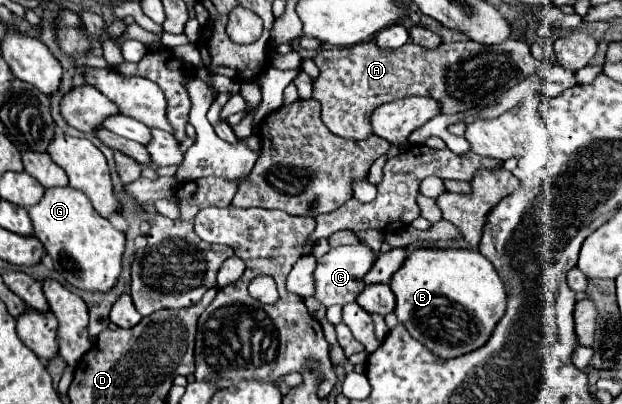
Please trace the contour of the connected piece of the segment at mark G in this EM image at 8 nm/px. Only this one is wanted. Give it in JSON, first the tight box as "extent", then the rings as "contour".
{"extent":[27,186,125,292],"contour":[[[71,186],[47,188],[43,198],[27,208],[35,236],[43,242],[45,252],[53,258],[55,270],[75,288],[105,292],[115,286],[121,272],[121,254],[125,250],[125,234],[99,216],[89,198]]]}

